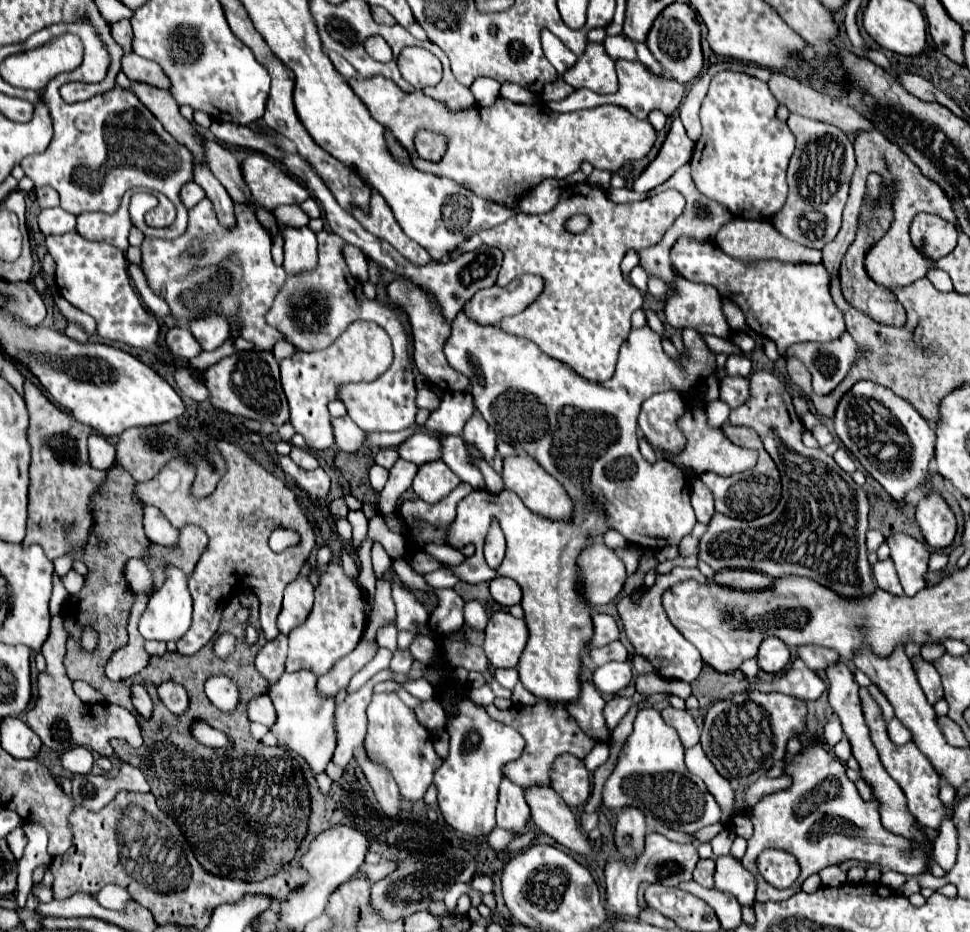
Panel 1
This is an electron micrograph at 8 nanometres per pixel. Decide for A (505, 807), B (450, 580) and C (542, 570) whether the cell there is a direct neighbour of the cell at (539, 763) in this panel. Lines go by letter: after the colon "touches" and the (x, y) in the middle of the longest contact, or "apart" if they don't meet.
A: touches (512, 782)
B: apart
C: touches (551, 700)

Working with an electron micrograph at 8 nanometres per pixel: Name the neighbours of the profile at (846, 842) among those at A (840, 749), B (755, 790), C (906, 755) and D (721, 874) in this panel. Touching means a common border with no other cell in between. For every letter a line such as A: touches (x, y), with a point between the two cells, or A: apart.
A: touches (837, 756)
B: touches (773, 792)
C: touches (929, 827)
D: touches (752, 876)

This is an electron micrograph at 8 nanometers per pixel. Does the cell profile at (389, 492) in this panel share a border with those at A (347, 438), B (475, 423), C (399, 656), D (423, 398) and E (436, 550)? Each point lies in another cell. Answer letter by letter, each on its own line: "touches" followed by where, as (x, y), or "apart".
A: apart
B: apart
C: apart
D: apart
E: apart

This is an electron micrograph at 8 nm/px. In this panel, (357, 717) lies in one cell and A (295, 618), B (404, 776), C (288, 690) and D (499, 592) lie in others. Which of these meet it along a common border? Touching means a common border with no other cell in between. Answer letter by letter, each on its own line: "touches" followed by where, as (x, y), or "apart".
A: apart
B: touches (367, 718)
C: touches (334, 732)
D: apart

